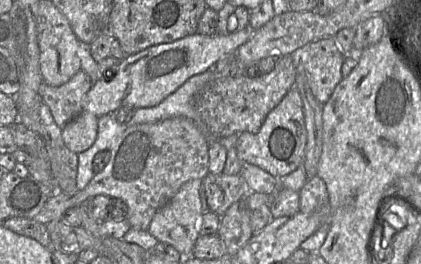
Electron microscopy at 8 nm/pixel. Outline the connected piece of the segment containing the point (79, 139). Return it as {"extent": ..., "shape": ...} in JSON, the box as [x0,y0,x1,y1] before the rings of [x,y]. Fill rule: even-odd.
{"extent":[62,111,98,154],"shape":[[[83,111],[68,122],[62,129],[65,145],[77,154],[88,150],[97,138],[98,118],[90,112]]]}

